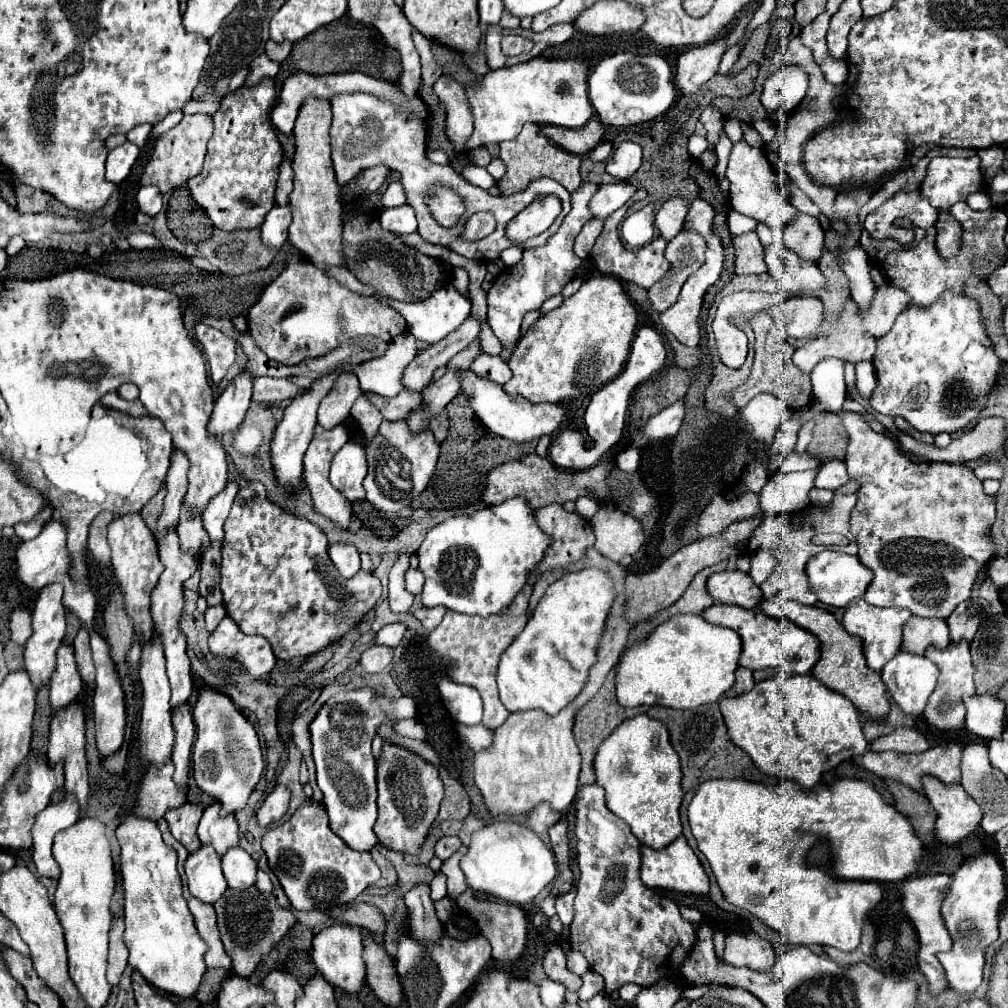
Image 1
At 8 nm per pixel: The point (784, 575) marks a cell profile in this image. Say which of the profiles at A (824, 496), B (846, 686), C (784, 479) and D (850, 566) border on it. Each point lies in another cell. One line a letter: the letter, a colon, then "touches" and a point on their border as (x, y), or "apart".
A: touches (823, 505)
B: touches (793, 600)
C: touches (801, 510)
D: touches (806, 578)

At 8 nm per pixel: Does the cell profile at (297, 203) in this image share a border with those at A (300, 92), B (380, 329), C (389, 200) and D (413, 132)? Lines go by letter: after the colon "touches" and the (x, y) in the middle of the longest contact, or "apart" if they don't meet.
A: touches (302, 106)
B: touches (309, 260)
C: apart
D: touches (330, 146)

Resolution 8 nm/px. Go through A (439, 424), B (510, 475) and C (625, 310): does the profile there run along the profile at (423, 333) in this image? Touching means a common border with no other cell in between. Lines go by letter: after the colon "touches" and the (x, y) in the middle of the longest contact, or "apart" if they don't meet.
A: apart
B: apart
C: apart

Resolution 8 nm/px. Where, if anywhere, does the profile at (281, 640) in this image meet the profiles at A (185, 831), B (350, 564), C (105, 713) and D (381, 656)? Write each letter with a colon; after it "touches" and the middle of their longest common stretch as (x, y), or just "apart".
A: apart
B: touches (336, 570)
C: apart
D: apart

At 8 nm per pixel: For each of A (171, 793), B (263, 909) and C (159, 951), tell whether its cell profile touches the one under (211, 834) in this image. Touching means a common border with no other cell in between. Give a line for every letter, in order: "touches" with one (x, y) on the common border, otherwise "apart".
A: apart
B: apart
C: apart

